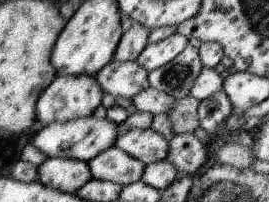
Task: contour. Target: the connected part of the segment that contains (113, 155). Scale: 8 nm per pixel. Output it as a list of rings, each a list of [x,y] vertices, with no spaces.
[[[110,147],[87,162],[93,179],[125,186],[141,180],[144,163],[119,147]]]

